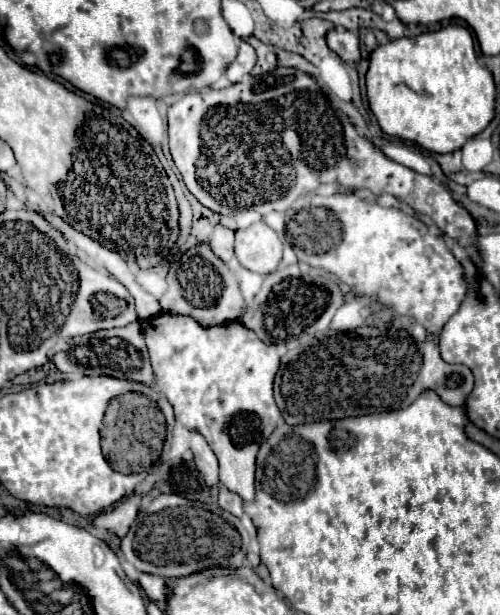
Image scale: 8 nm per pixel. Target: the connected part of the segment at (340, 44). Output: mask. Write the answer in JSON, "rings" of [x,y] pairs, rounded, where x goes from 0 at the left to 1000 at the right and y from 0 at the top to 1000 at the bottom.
{"rings":[[[674,47],[658,50],[654,73],[662,83],[670,83],[694,102],[714,102],[722,96],[718,57],[706,50],[674,50]]]}

